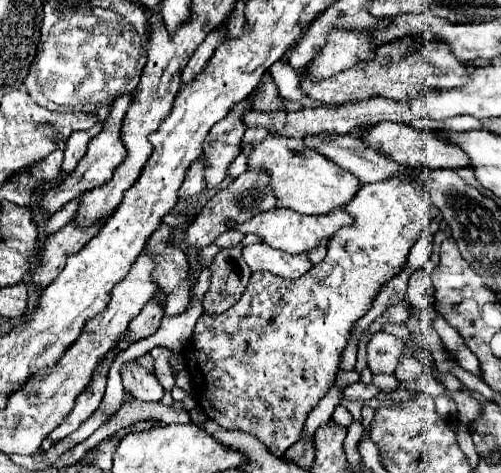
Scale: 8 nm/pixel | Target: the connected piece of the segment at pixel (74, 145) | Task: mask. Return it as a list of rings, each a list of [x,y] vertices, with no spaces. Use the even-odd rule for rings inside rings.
[[[101,107],[97,115],[99,115],[99,123],[97,123],[95,127],[91,127],[89,131],[75,131],[75,133],[67,139],[65,157],[63,157],[63,165],[61,165],[61,169],[63,169],[67,175],[71,175],[71,173],[75,171],[77,163],[83,159],[83,155],[85,155],[85,151],[87,151],[89,139],[95,137],[95,135],[101,131],[103,121],[105,121],[105,117],[109,115],[109,107]]]

